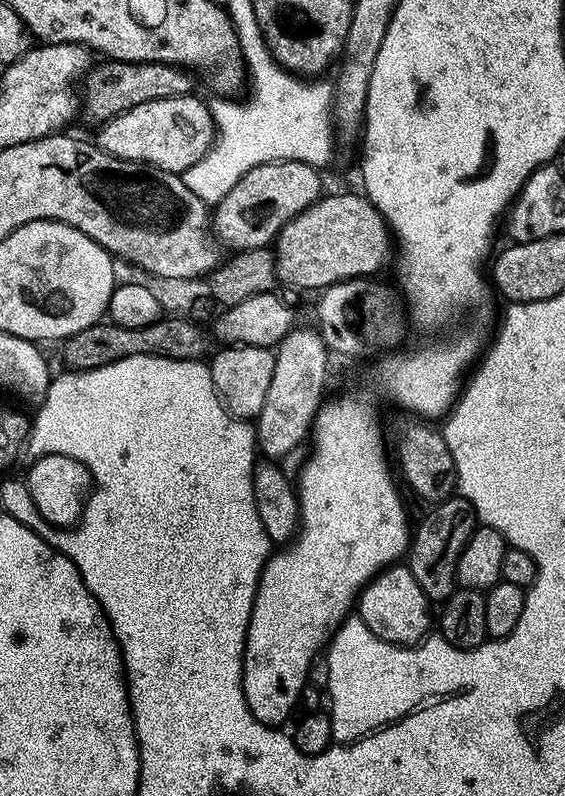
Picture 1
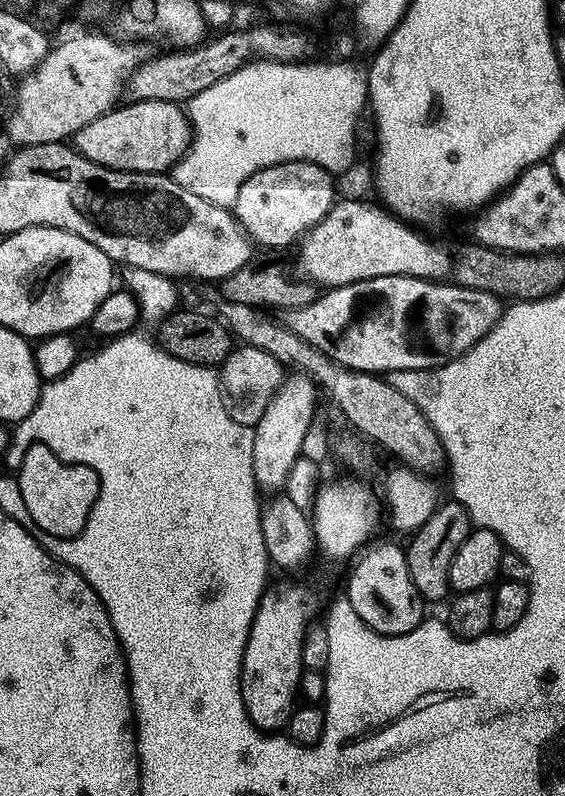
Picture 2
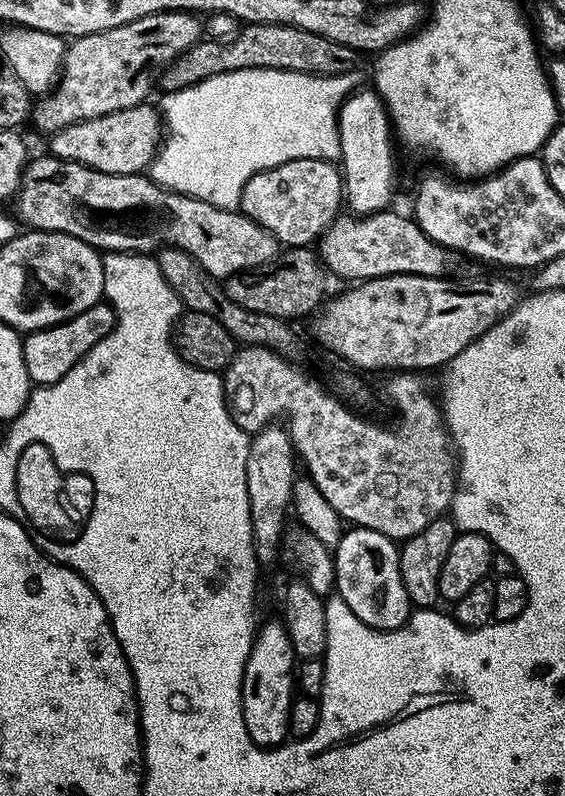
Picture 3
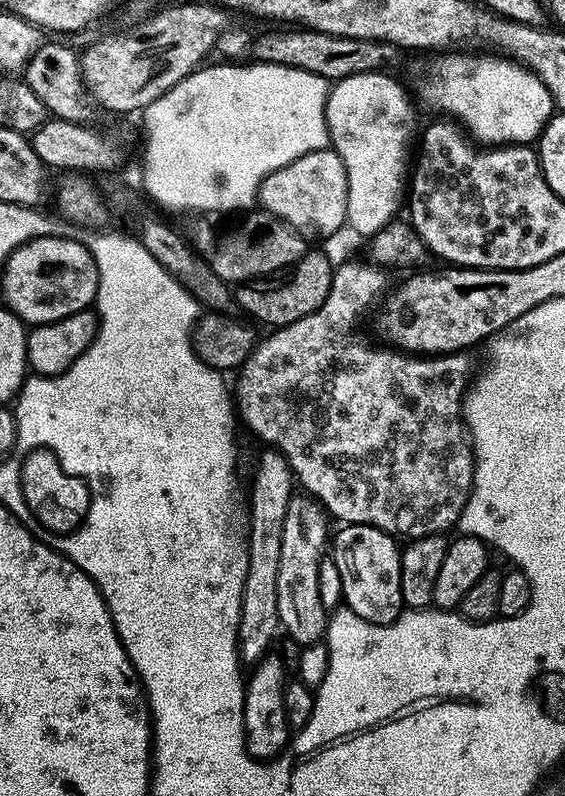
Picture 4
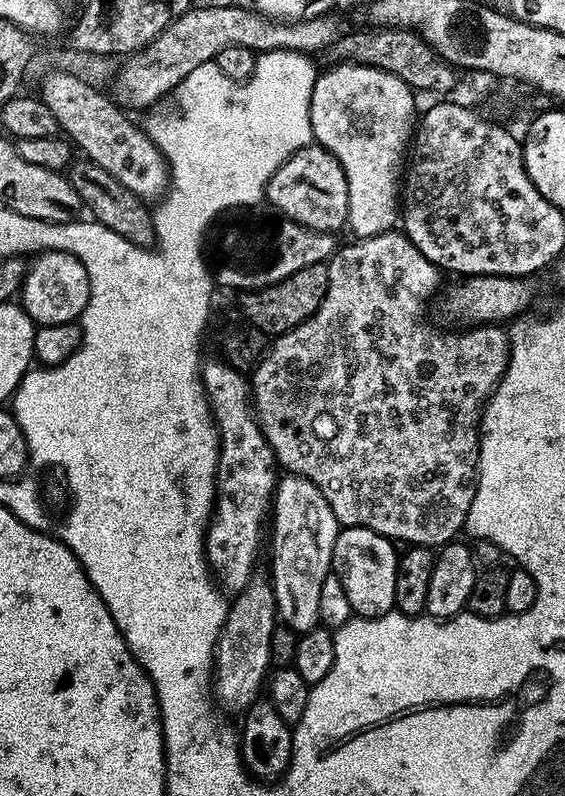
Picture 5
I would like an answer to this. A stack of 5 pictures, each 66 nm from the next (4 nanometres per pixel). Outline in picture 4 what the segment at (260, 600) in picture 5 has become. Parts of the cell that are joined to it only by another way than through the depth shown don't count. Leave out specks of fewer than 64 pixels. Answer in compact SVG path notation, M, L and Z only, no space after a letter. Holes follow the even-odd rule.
M264 450L260 456L260 465L252 476L252 498L248 502L248 532L246 528L246 543L248 546L248 573L242 586L242 610L240 611L240 626L238 629L238 656L241 661L259 662L264 659L268 648L281 631L278 618L278 558L282 558L282 526L286 520L286 506L294 495L294 477L292 467L286 462L281 452Z

